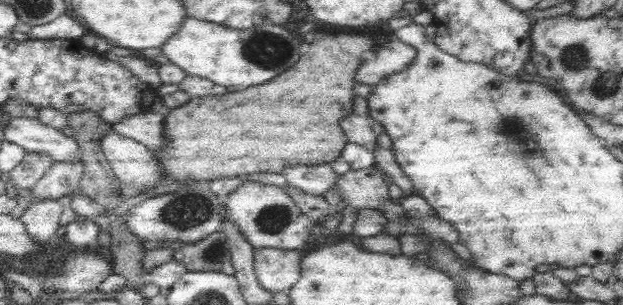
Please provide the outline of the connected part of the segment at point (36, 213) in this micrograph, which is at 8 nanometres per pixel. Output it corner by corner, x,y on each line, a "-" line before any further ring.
41,201
31,205
20,217
29,239
39,245
47,243
61,226
59,219
63,210
59,201

